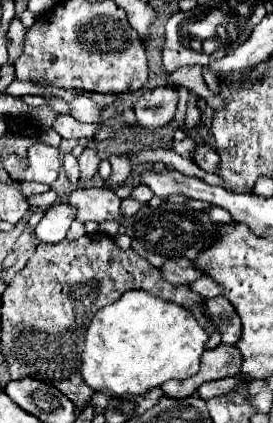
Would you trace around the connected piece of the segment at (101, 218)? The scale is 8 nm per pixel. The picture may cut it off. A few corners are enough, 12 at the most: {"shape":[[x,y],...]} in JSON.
{"shape":[[79,188],[67,198],[79,222],[119,220],[111,188]]}

